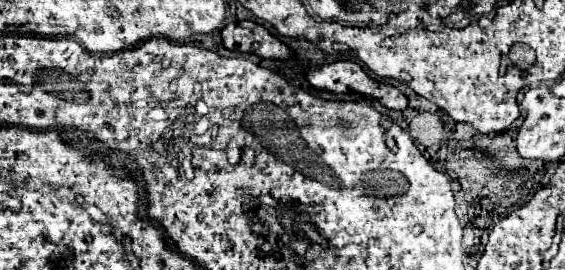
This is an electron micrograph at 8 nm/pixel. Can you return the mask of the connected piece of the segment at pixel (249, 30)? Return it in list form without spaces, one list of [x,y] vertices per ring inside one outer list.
[[[253,21],[229,23],[223,31],[223,45],[227,49],[239,49],[245,53],[255,53],[263,59],[289,59],[293,51],[281,43],[275,35],[271,35],[263,25]]]

